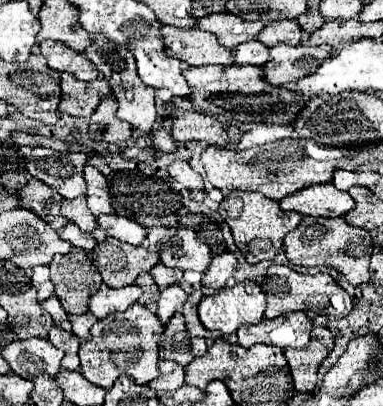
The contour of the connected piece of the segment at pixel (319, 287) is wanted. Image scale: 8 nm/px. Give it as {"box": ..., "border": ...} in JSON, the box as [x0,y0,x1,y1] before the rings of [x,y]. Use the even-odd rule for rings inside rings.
{"box":[261,265,351,319],"border":[[[271,265],[265,273],[265,279],[261,283],[261,291],[267,297],[267,309],[265,317],[275,319],[283,313],[291,311],[305,311],[309,319],[315,319],[317,315],[333,315],[333,317],[347,317],[351,311],[351,297],[345,289],[341,289],[331,275],[317,273],[317,275],[301,275],[285,265]]]}

